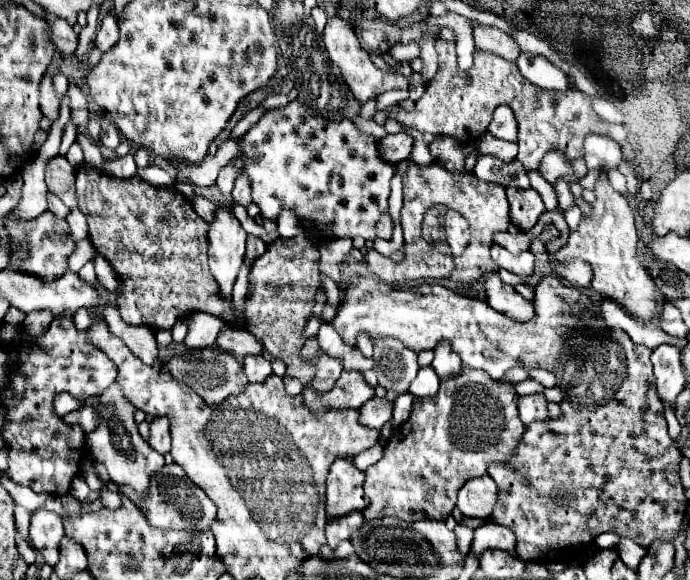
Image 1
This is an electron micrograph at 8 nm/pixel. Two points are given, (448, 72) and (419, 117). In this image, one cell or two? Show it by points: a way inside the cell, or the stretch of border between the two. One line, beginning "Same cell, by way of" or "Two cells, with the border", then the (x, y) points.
Same cell, by way of (433, 95)

